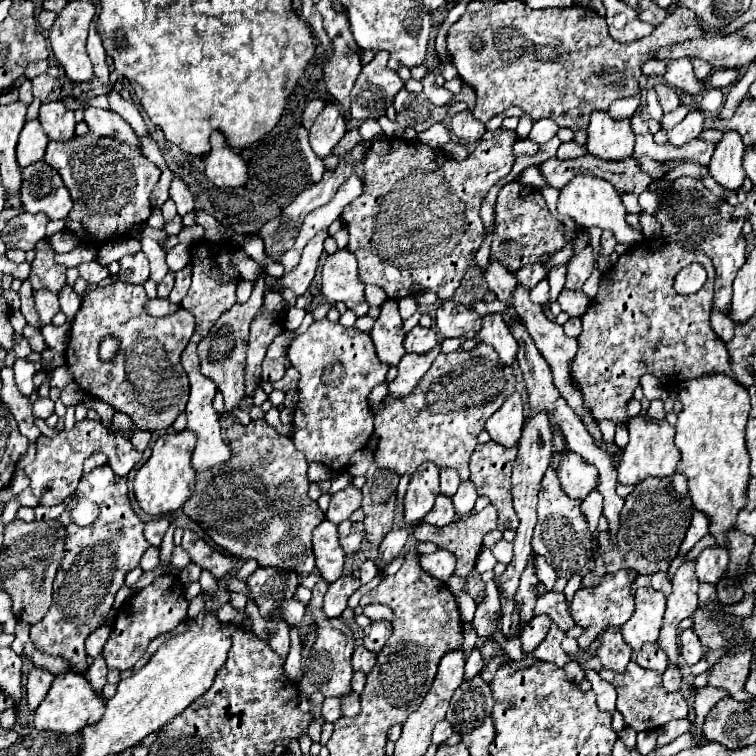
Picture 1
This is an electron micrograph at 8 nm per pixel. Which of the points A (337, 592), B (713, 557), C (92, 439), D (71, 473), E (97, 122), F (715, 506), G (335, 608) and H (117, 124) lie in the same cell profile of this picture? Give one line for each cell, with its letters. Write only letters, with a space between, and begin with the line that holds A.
A G
B
C D
E H
F

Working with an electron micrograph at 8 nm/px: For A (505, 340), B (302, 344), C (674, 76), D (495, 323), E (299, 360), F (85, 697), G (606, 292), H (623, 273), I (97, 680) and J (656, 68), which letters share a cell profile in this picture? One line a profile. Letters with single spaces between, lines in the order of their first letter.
A D
B E
C
F
G H
I
J

